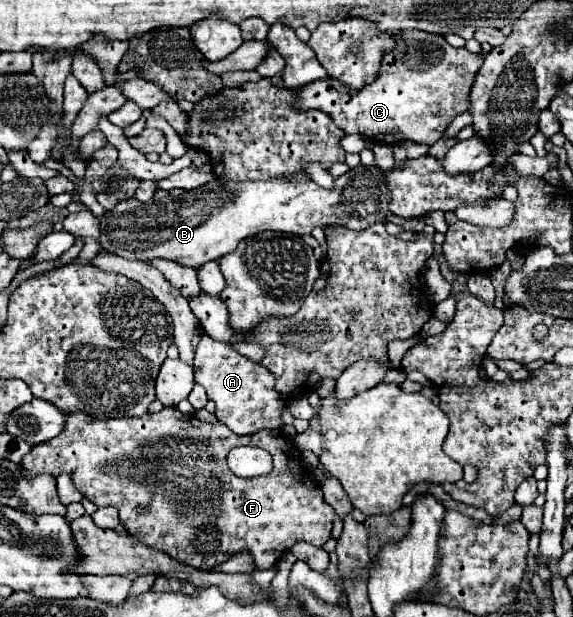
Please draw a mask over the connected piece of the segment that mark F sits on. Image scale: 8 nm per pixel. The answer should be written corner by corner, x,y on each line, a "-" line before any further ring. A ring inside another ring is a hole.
163,408
159,414
145,414
141,418
97,420
85,414
69,414
65,418
65,430
49,442
33,446
31,452
23,456
21,468
31,474
69,474
75,488
89,502
95,506
115,506
119,510
121,524
127,526
129,534
153,548
165,550
175,560
199,570
211,570
233,554
249,550
257,568
267,570
273,568
281,552
289,552
295,542
303,540
321,548
331,538
335,510
325,502
323,492
317,488
313,476
307,470
303,474
301,456
297,454
295,444
283,436
281,430
261,430
261,434
253,434
253,438
237,438
237,434
233,434
221,422
207,424
193,414
181,414
177,408
-
245,444
263,444
263,450
273,456
273,470
269,474
257,478
233,476
227,466
227,454
235,446
-
195,470
209,472
205,478
195,478
-
139,506
143,512
137,510

